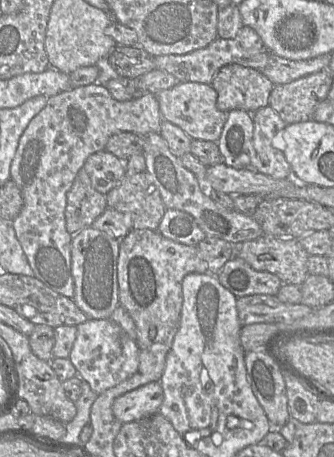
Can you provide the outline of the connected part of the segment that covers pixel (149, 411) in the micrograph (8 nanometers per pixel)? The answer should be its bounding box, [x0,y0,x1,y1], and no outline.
[112,382,163,423]

